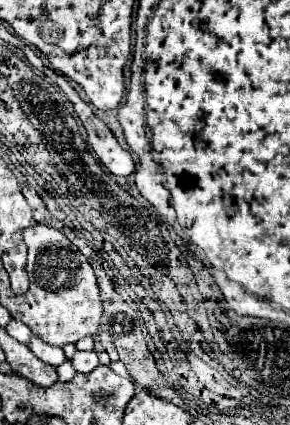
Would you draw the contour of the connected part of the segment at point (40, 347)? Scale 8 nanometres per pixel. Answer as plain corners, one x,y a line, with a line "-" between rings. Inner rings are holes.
32,333
32,337
30,337
30,341
28,341
28,349
30,349
40,361
44,361
44,363
48,363
48,365
52,365
52,367
58,367
58,365
62,365
62,363
66,361
66,355
64,355
64,351
62,351
60,347
54,347
54,345
42,341
42,339
40,339
38,335
34,335
34,333

